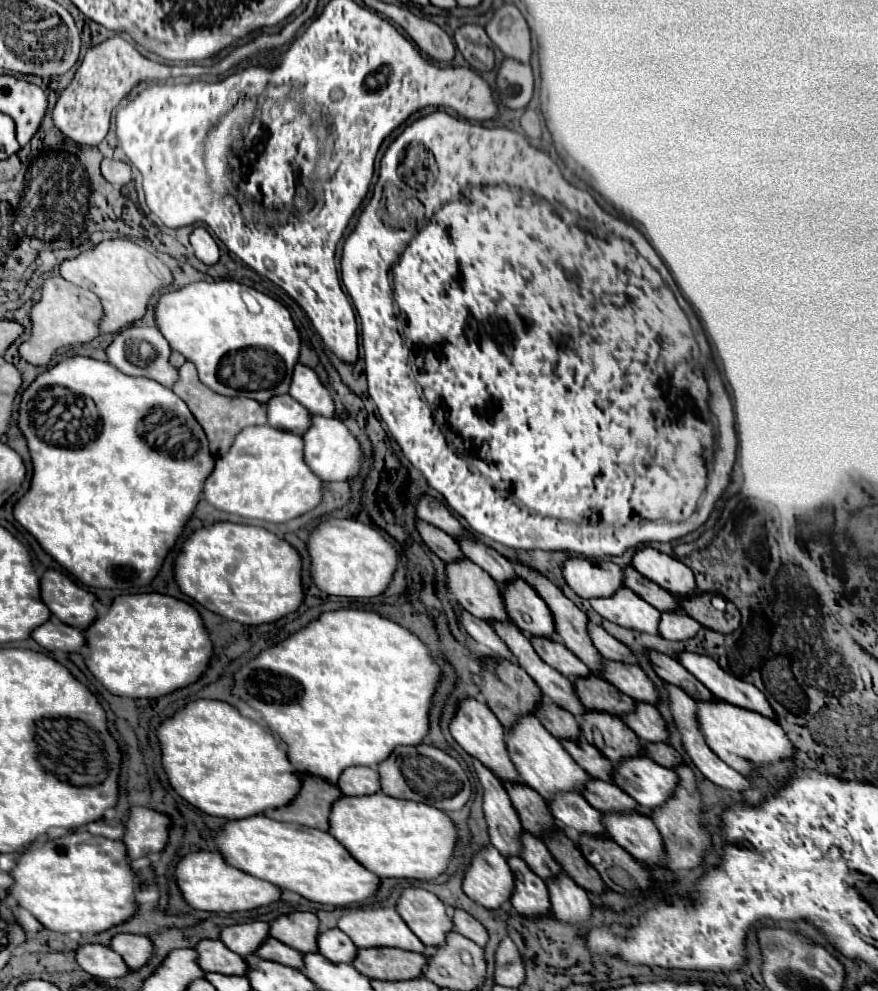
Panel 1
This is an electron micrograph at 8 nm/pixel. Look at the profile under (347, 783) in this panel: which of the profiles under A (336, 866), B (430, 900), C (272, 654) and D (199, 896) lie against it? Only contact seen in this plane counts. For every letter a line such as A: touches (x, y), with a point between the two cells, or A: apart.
A: apart
B: apart
C: touches (355, 766)
D: apart

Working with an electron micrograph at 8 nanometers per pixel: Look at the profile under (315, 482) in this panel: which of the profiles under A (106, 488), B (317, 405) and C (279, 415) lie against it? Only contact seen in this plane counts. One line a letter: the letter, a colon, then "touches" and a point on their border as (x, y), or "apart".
A: touches (207, 478)
B: apart
C: touches (285, 429)

